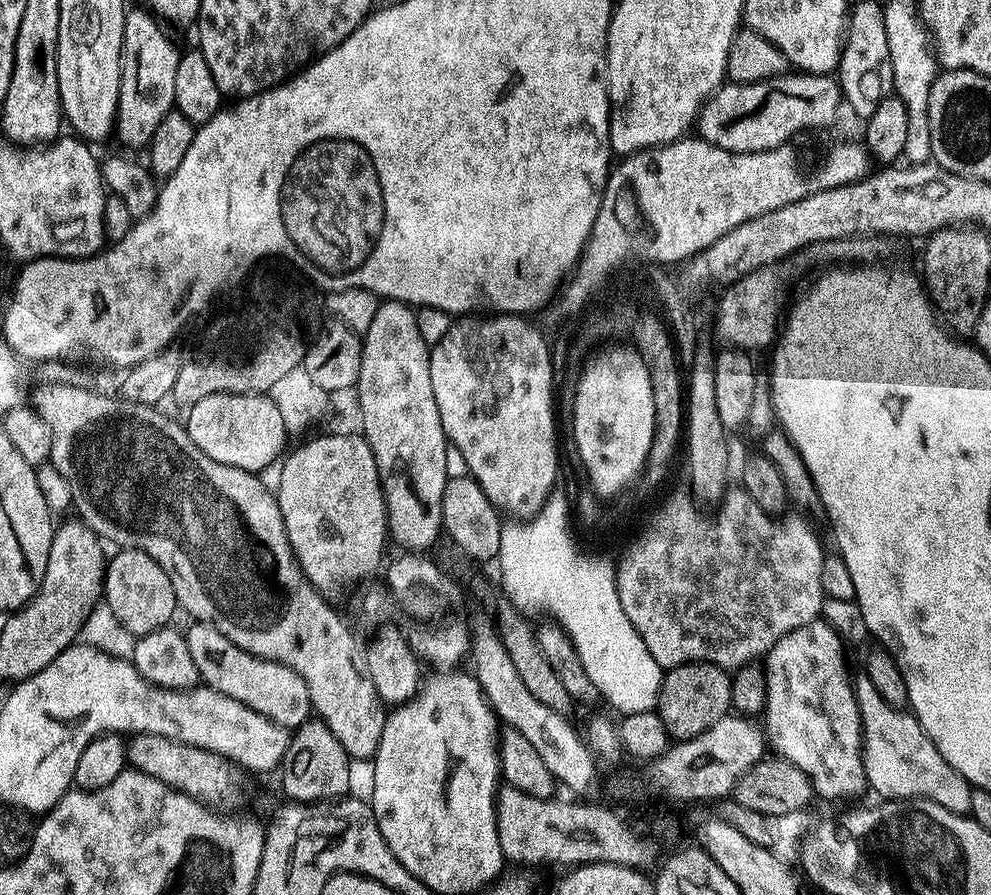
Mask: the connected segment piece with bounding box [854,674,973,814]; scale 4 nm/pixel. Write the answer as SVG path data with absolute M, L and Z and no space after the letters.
M857 675L854 683L858 710L864 723L864 769L868 788L876 791L880 795L877 797L884 800L929 800L938 806L946 806L946 810L951 812L968 814L971 810L972 785L962 774L958 774L958 770L954 770L954 766L950 766L950 762L946 762L946 758L942 758L942 754L938 754L938 746L934 746L934 742L926 734L926 730L922 730L911 711L886 703L878 690L874 690L874 682L870 682L868 676Z

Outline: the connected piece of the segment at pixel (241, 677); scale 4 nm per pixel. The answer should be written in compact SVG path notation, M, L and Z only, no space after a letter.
M199 622L189 625L184 632L186 646L190 646L194 666L198 666L200 679L207 687L242 702L242 706L250 706L250 710L289 730L301 728L313 715L310 690L306 690L306 682L290 666L282 666L277 660L263 660L234 646L214 626Z

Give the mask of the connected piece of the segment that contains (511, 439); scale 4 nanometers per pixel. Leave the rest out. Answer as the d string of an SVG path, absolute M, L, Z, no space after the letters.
M464 314L453 319L440 341L431 345L428 357L430 358L430 383L434 386L434 402L438 402L438 415L442 418L442 430L448 436L451 447L466 458L468 475L482 486L486 498L490 498L492 505L505 517L515 518L523 522L530 516L536 515L548 497L552 495L556 484L556 452L558 454L557 413L554 411L554 381L552 373L552 353L550 344L544 341L544 336L520 314Z

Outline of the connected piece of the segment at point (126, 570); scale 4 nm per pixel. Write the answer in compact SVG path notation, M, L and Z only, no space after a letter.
M120 548L117 556L107 561L104 569L102 600L109 604L118 622L133 636L139 638L173 623L172 615L178 612L174 586L166 578L166 570L137 548Z

